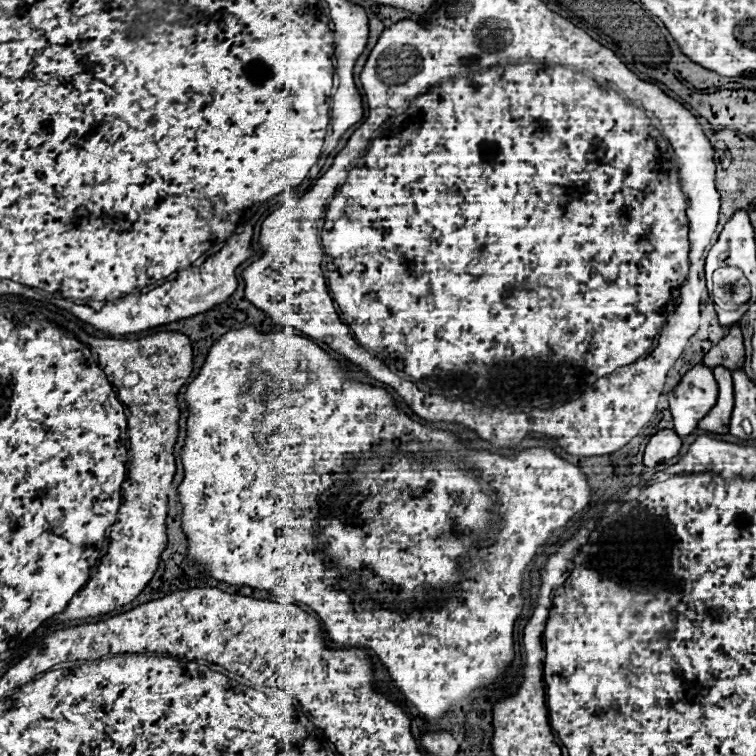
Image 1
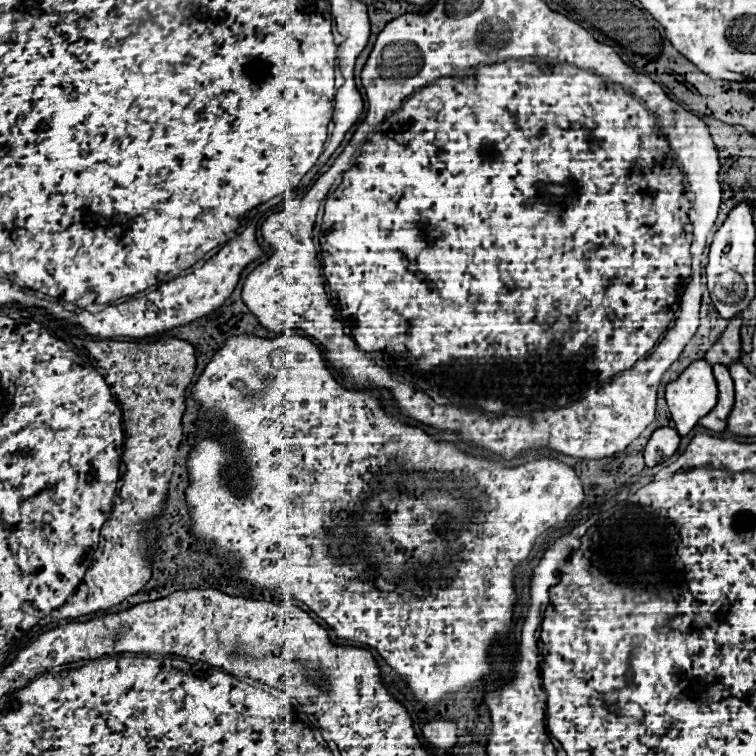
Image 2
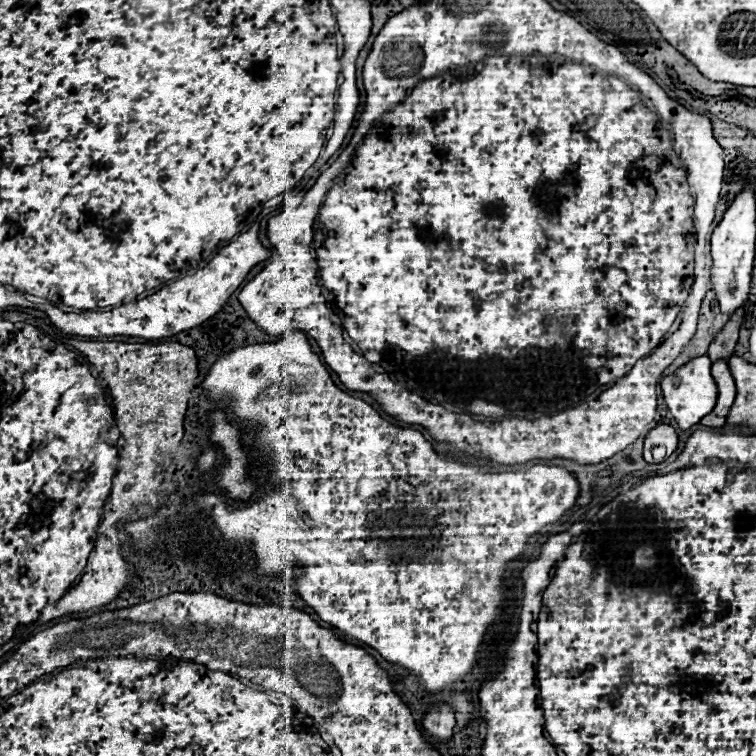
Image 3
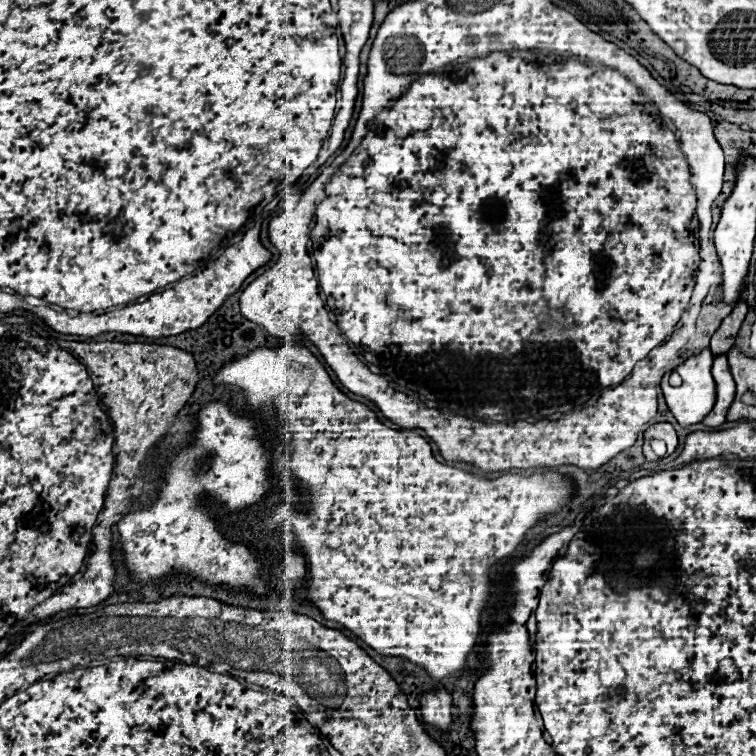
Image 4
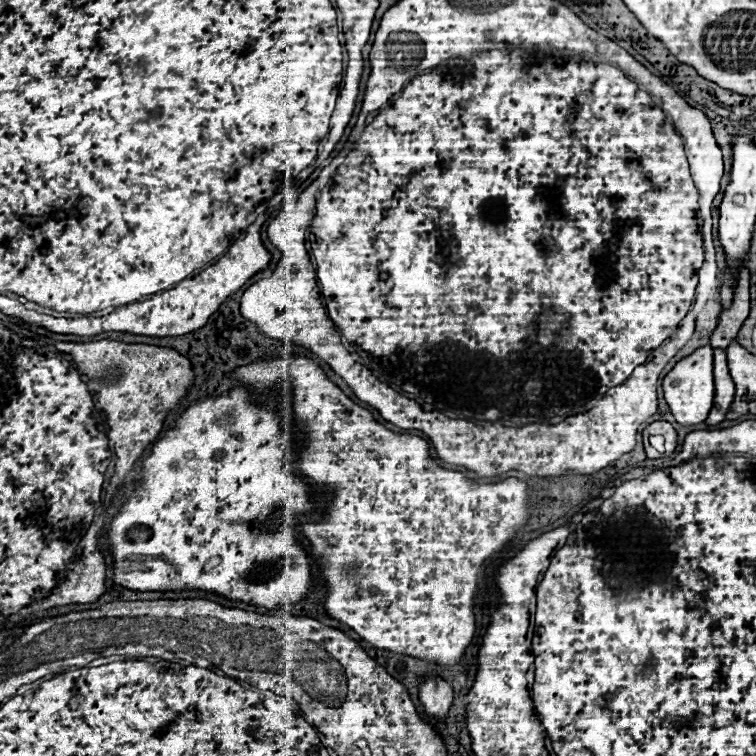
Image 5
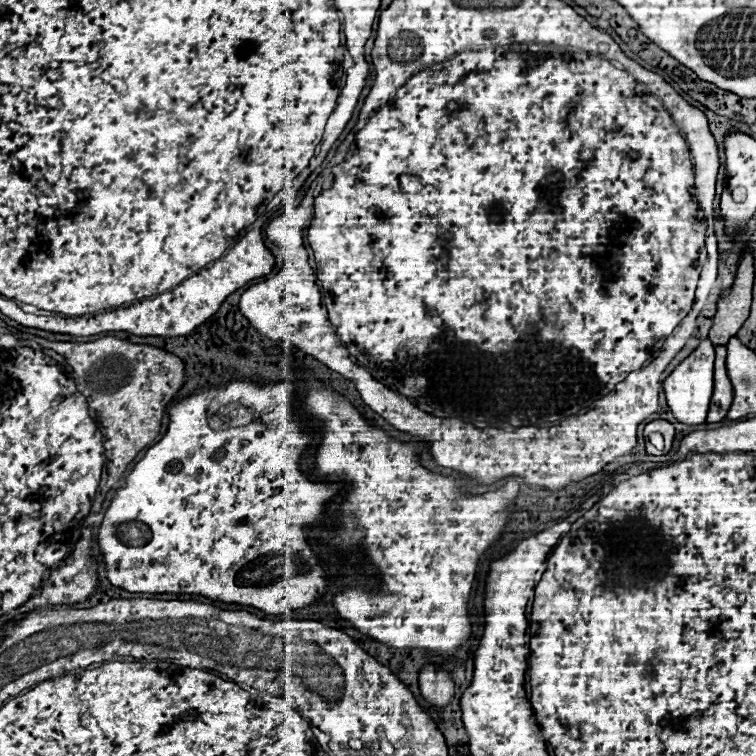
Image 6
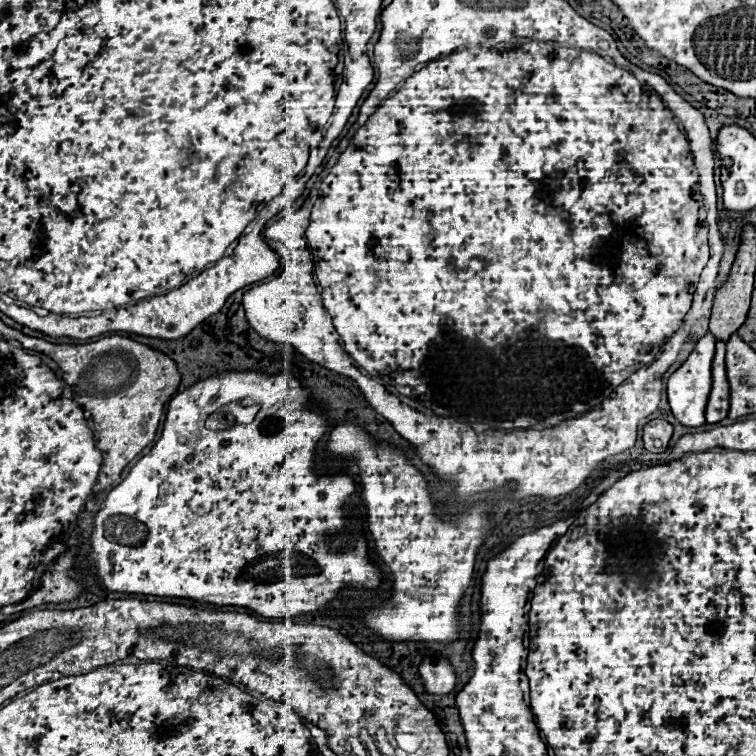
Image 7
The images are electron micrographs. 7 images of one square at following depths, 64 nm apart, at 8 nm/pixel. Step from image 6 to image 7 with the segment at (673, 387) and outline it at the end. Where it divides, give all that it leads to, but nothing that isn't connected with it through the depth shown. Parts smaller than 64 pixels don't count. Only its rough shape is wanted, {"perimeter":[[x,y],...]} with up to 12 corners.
{"perimeter":[[702,336],[668,378],[682,426],[698,428],[712,386],[716,338]]}

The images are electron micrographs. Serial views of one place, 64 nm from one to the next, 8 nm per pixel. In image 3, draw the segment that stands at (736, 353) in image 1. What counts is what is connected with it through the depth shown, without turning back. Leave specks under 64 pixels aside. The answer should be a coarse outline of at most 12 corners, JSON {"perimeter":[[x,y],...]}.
{"perimeter":[[738,308],[714,336],[708,356],[730,358],[738,340],[744,310]]}

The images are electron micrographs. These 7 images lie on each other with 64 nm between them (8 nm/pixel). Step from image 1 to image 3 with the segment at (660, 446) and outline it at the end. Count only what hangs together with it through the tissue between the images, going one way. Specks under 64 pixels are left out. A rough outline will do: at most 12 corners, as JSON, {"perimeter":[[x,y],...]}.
{"perimeter":[[658,424],[646,434],[644,460],[654,462],[650,448],[664,444],[668,454],[678,446],[678,434],[668,424]]}

